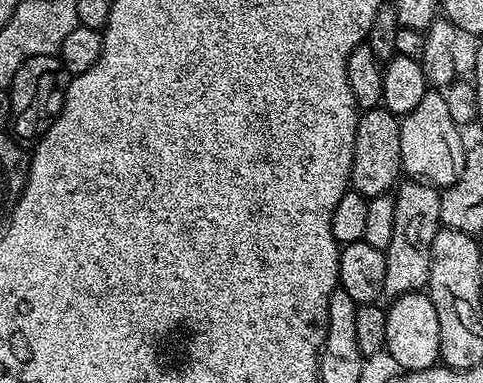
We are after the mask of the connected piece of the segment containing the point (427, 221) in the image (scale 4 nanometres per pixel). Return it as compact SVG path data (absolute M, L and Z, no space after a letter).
M402 181L397 184L396 194L393 196L396 222L395 227L392 228L392 241L385 250L386 264L382 294L387 300L393 301L399 299L401 295L422 291L429 284L432 241L442 227L441 200L439 188L431 187L429 183Z

